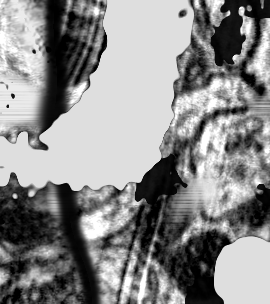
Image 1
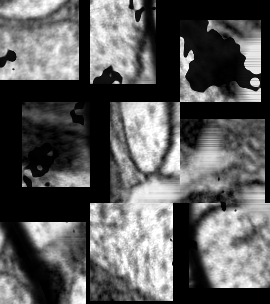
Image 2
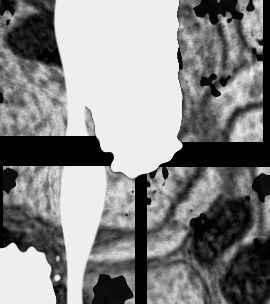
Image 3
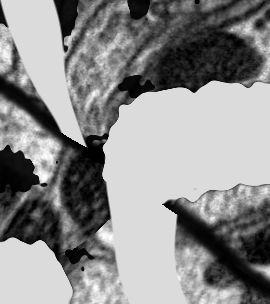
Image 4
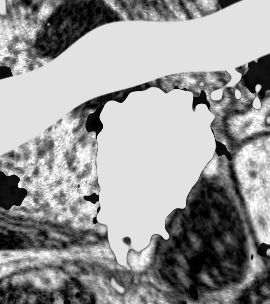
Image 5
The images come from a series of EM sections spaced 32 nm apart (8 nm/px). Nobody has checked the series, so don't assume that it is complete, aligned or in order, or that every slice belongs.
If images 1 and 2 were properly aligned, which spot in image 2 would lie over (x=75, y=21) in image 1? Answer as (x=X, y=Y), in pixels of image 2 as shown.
(x=45, y=109)

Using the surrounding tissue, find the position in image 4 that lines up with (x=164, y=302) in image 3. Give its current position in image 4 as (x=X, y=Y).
(x=109, y=301)

